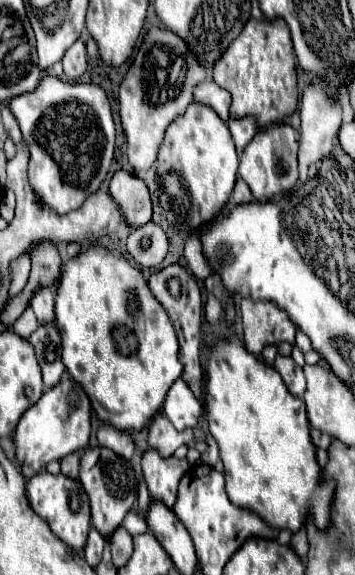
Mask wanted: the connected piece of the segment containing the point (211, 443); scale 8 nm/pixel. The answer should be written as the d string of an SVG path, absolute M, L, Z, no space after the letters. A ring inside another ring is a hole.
M207 430L205 431L205 442L208 445L208 449L204 454L201 455L201 459L205 464L213 467L219 460L219 448L211 434Z

